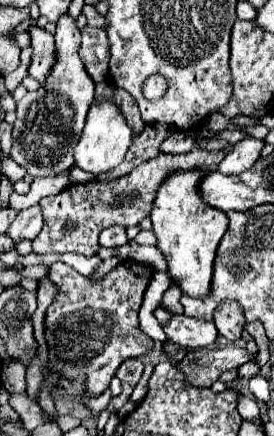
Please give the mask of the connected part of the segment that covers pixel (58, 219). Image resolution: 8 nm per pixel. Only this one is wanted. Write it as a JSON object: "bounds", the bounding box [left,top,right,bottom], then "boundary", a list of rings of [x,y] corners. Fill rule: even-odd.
{"bounds":[33,150,227,256],"boundary":[[[191,150],[187,154],[171,156],[171,154],[161,154],[157,158],[151,158],[133,172],[109,180],[109,182],[87,182],[87,184],[73,184],[67,186],[63,192],[57,196],[47,196],[43,198],[41,210],[43,210],[43,228],[39,236],[33,240],[33,252],[45,254],[45,252],[77,252],[83,256],[93,256],[99,250],[99,234],[101,230],[119,224],[123,228],[127,226],[137,226],[143,218],[149,216],[153,198],[155,198],[155,188],[159,188],[161,180],[167,178],[177,168],[193,168],[193,166],[203,166],[209,168],[209,172],[217,170],[219,160],[223,160],[227,152],[207,152],[207,150]]]}

